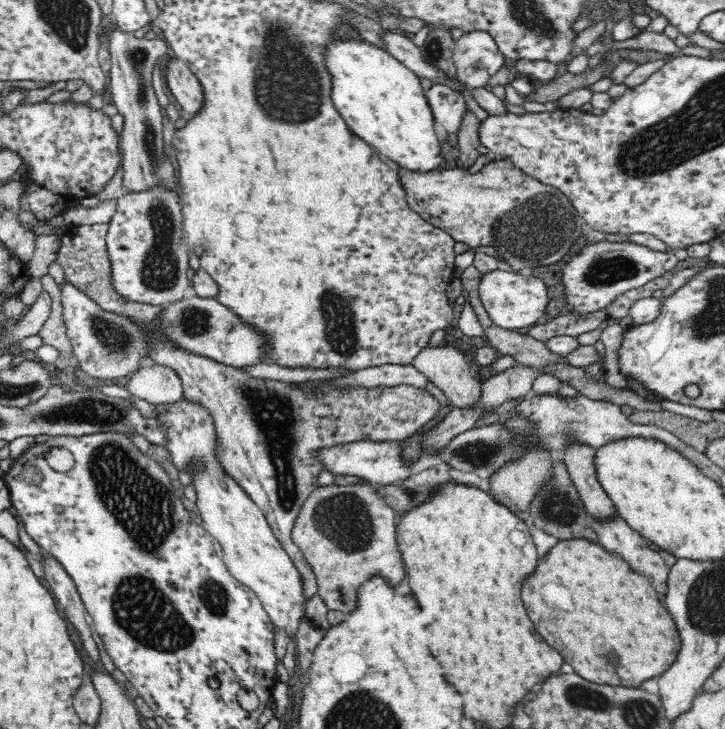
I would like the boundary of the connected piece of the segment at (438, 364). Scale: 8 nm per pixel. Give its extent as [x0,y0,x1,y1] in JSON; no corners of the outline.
[411,346,495,419]

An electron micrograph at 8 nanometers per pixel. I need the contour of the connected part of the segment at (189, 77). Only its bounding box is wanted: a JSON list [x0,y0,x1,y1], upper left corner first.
[166,58,204,115]

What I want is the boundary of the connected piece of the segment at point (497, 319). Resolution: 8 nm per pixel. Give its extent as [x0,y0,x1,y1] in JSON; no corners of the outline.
[480,266,549,330]

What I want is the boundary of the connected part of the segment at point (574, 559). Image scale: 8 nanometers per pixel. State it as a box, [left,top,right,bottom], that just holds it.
[522,539,681,689]

